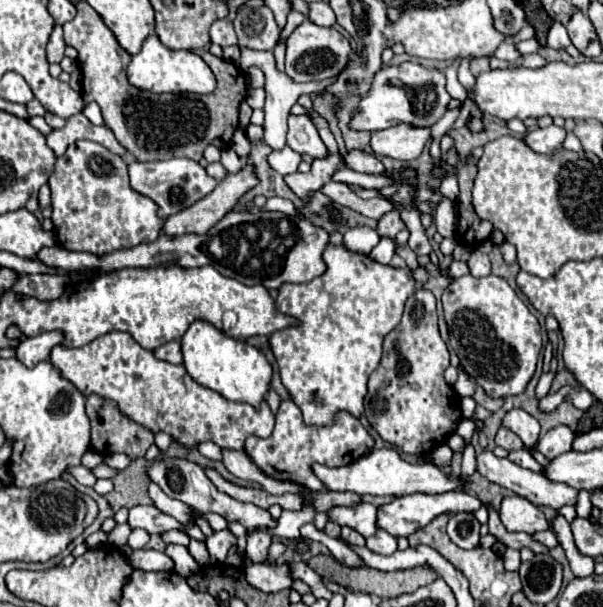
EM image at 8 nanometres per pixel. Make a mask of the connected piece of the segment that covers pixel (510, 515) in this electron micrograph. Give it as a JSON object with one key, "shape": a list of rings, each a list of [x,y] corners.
{"shape":[[[518,495],[506,497],[502,501],[500,519],[502,519],[502,525],[506,527],[506,531],[510,531],[510,533],[524,531],[528,535],[534,535],[538,531],[548,529],[548,521],[546,521],[544,513],[536,505],[532,505],[528,499],[522,499]]]}

